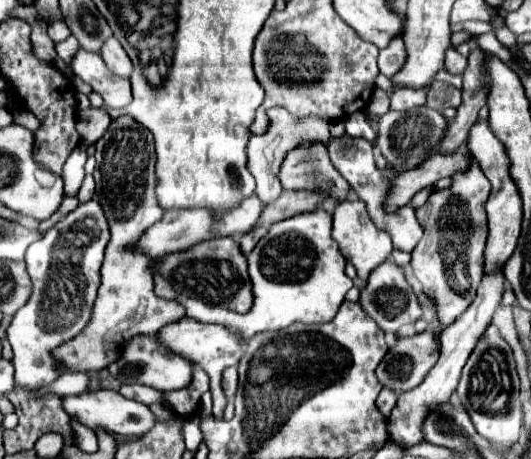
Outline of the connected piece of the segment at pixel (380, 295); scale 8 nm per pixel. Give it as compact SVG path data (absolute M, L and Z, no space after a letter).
M382 263L370 273L366 287L360 291L358 303L366 311L366 315L370 315L376 321L376 325L382 331L394 333L394 331L398 331L400 325L414 323L422 317L422 307L418 305L418 299L404 277L404 271L396 265L390 265L390 263Z

